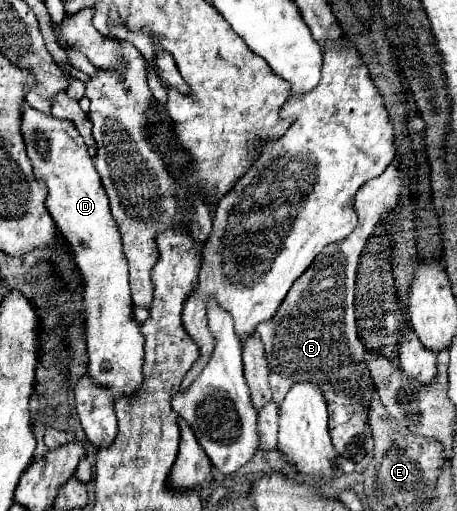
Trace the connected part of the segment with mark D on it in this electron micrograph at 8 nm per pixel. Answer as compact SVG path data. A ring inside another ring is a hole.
M25 100L21 104L21 134L27 156L33 162L35 180L47 186L45 206L75 252L75 262L83 272L89 372L93 380L107 386L113 396L133 394L143 380L143 336L139 332L139 324L131 318L133 300L129 296L129 272L99 172L91 162L85 142L77 136L77 128L69 124L69 120L59 120L51 114L39 112Z

